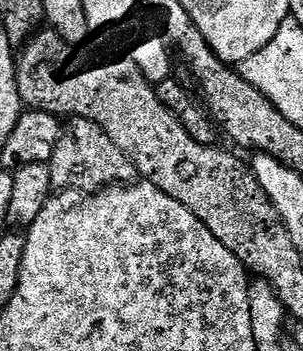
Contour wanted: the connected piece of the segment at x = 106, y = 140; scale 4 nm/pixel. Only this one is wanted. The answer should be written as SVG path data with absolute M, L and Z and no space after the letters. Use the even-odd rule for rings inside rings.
M71 118L65 124L48 164L51 185L58 191L93 193L108 187L130 185L139 178L136 165L122 152L120 145L92 121L79 118Z

